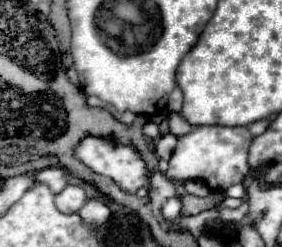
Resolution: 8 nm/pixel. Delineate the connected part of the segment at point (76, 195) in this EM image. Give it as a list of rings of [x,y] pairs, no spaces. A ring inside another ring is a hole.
[[[66,186],[58,196],[56,196],[56,208],[62,214],[74,214],[82,208],[82,188],[80,186]]]

